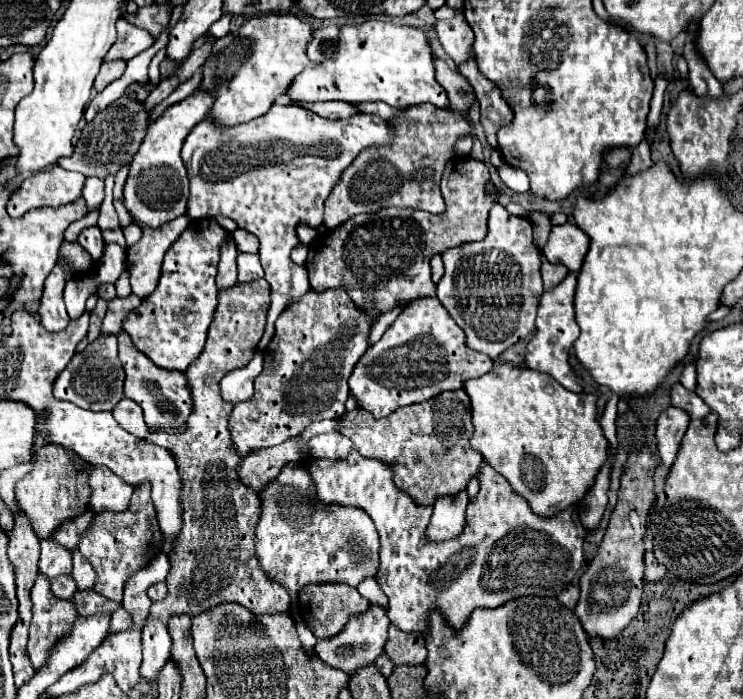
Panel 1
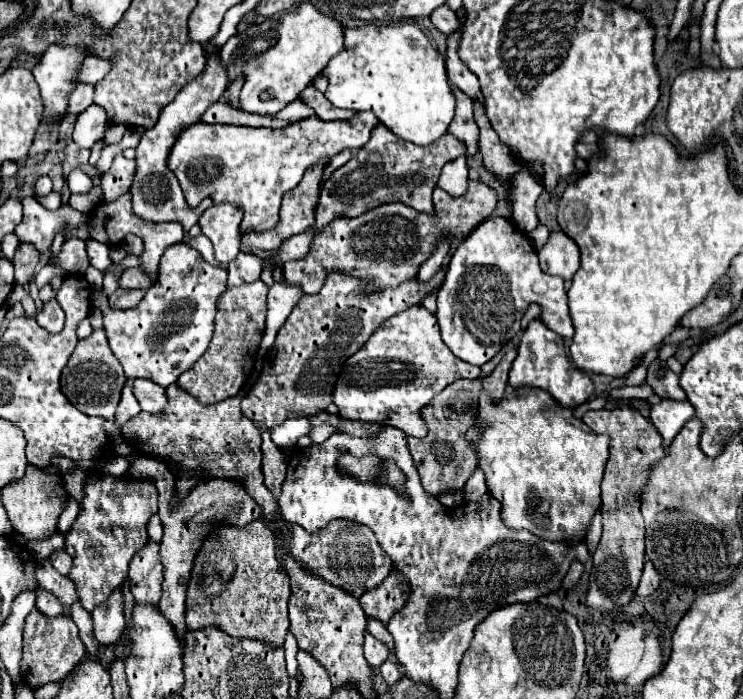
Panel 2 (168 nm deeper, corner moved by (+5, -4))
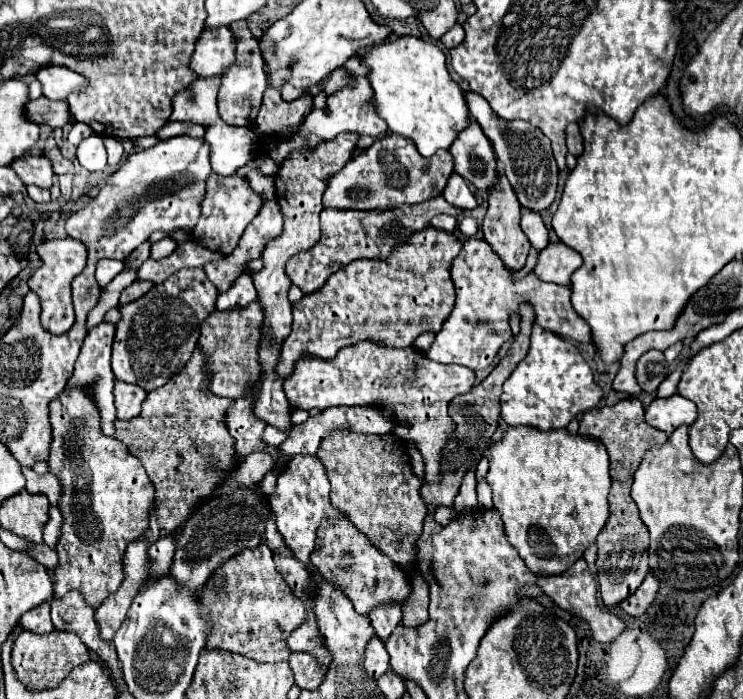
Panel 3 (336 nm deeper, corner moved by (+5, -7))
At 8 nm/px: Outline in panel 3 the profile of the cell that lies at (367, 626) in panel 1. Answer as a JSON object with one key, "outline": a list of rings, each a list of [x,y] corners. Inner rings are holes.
{"outline":[[[373,636],[365,648],[365,670],[375,680],[389,670],[389,654],[377,636]]]}

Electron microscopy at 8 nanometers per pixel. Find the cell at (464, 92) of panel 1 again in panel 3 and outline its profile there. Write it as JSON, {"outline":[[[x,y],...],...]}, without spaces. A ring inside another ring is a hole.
{"outline":[[[473,120],[461,136],[457,136],[457,144],[453,144],[449,152],[455,160],[453,172],[463,176],[477,190],[491,190],[497,184],[497,156],[489,138],[483,136],[477,120]]]}

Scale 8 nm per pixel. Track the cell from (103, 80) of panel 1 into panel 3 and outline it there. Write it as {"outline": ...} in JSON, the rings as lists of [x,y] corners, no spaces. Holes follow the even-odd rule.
{"outline":[[[45,96],[25,104],[25,118],[35,124],[47,124],[51,128],[63,128],[69,120],[69,106],[65,102],[55,102]]]}

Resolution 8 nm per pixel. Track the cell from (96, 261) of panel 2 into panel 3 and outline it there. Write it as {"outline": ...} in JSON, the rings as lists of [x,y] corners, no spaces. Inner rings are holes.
{"outline":[[[99,260],[97,262],[97,272],[95,272],[95,278],[97,278],[99,286],[103,288],[105,284],[109,284],[123,268],[125,268],[123,262],[117,262],[117,260]]]}

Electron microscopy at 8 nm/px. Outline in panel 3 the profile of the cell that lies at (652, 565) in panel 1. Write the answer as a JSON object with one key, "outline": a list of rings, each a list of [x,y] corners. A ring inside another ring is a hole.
{"outline":[[[649,574],[643,584],[627,598],[619,604],[619,608],[629,614],[629,616],[641,616],[649,606],[651,602],[655,600],[655,594],[657,594],[657,588],[659,588],[659,582]]]}

